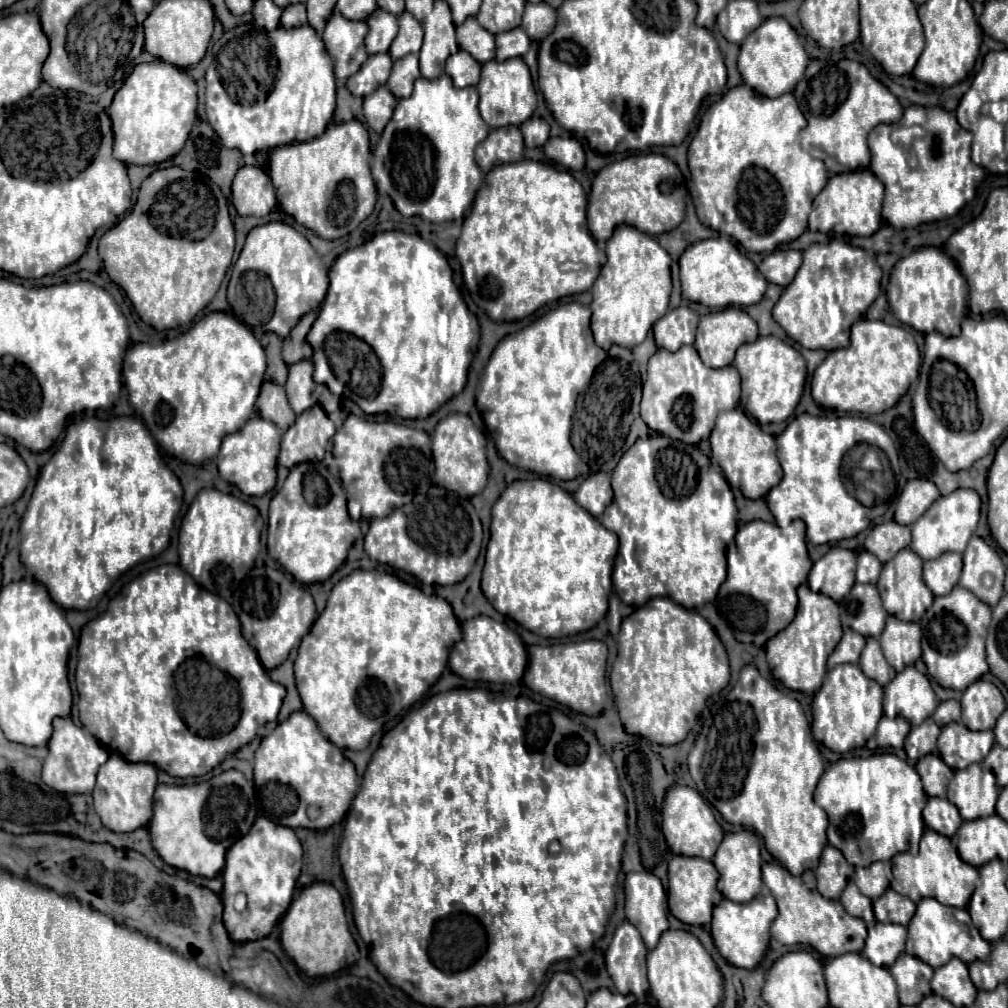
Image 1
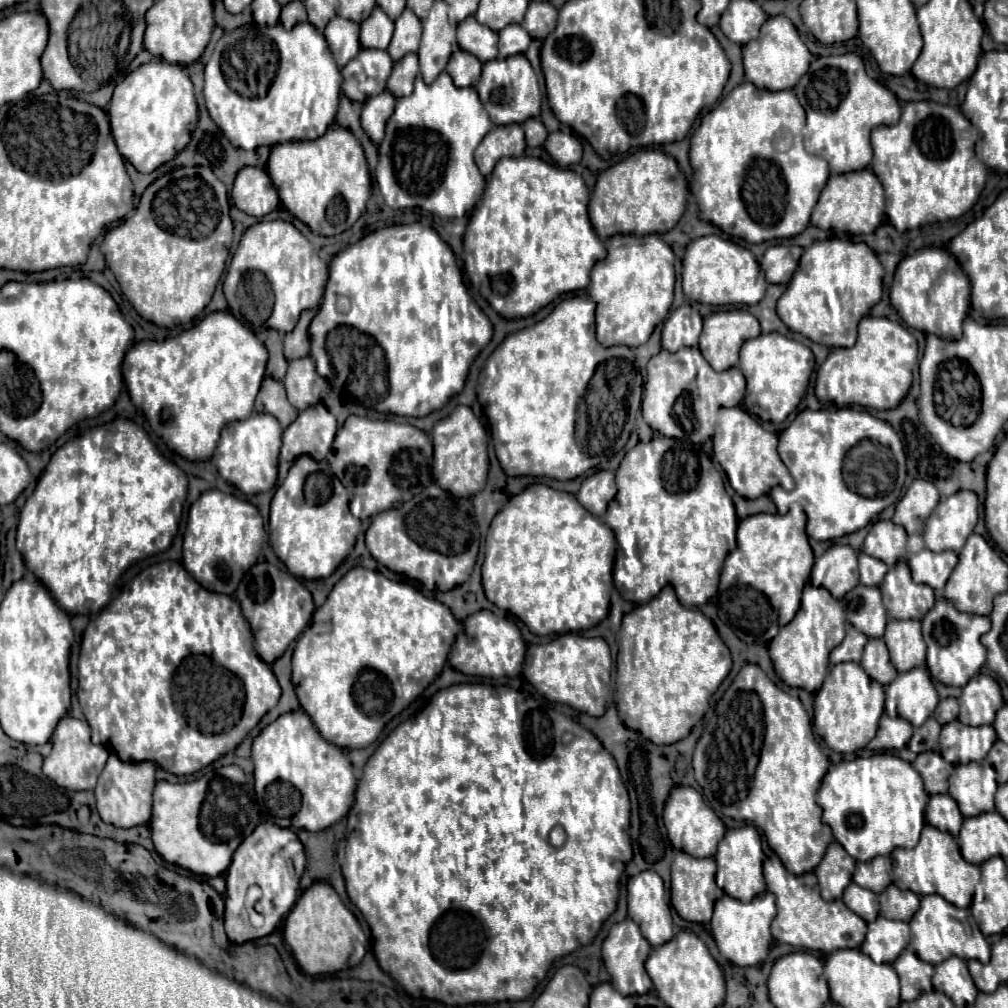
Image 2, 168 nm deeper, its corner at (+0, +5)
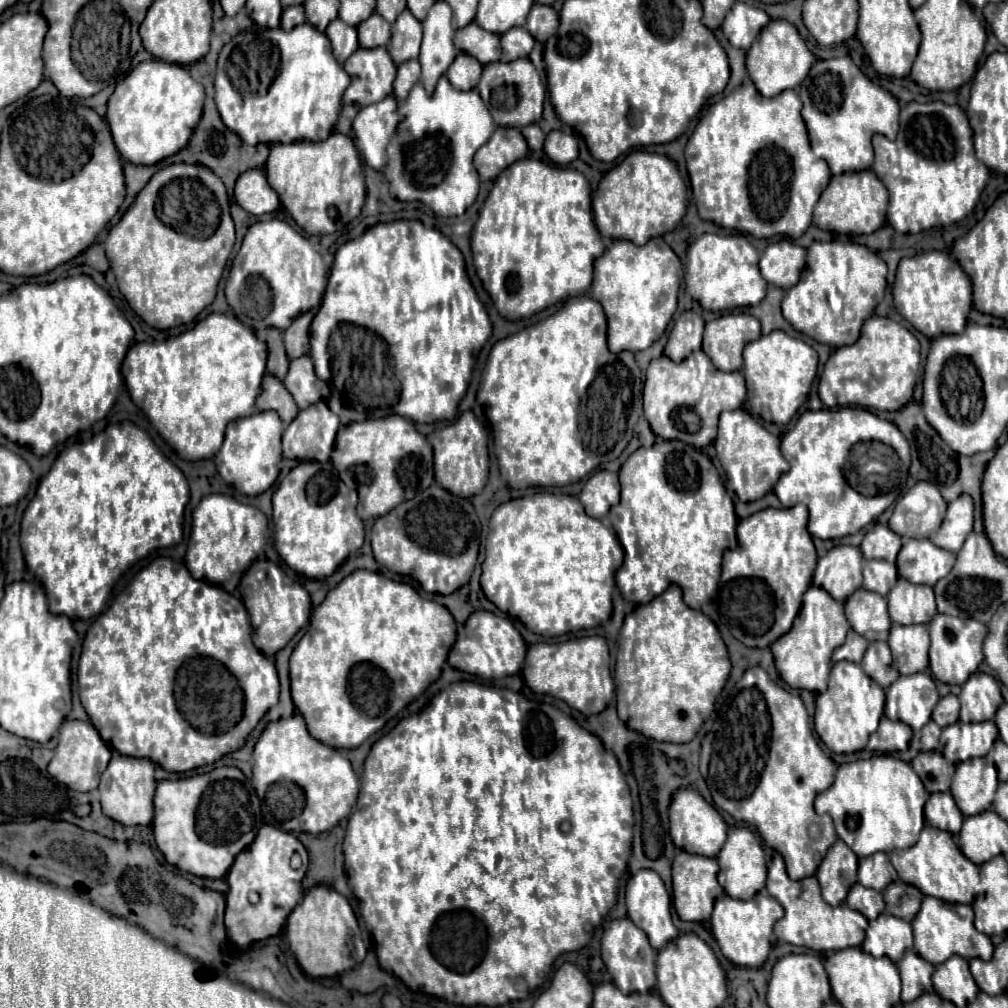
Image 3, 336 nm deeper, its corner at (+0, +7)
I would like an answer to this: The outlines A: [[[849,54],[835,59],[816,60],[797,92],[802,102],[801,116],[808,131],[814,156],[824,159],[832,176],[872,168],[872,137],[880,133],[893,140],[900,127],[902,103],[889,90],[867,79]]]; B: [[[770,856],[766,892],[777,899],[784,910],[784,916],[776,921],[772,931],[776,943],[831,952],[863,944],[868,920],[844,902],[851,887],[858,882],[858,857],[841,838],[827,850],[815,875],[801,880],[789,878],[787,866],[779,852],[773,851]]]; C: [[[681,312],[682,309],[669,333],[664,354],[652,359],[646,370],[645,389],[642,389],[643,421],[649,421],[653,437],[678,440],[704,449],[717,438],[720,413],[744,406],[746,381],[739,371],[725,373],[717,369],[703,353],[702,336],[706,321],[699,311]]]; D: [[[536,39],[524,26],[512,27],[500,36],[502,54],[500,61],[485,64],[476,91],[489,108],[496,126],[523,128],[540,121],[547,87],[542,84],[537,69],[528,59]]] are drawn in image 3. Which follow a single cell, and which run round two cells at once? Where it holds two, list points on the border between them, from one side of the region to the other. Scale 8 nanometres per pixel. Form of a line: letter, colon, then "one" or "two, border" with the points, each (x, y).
A: one
B: two, border (814, 875), (819, 885), (821, 896), (827, 902), (833, 906), (844, 902)
C: two, border (702, 341), (698, 349), (678, 361), (672, 360), (664, 354)
D: two, border (527, 58), (520, 57), (510, 59), (507, 62), (500, 60)

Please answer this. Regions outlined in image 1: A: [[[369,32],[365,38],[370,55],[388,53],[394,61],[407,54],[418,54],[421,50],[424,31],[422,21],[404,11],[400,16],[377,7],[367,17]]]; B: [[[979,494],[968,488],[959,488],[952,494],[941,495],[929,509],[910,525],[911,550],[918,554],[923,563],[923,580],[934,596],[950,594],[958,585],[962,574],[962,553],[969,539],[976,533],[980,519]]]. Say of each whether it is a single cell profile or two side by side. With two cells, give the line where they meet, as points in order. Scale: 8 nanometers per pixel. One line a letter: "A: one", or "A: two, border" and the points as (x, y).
A: two, border (398, 16), (397, 33), (390, 42), (388, 52)
B: two, border (961, 553), (958, 551), (945, 551), (937, 557), (924, 561)

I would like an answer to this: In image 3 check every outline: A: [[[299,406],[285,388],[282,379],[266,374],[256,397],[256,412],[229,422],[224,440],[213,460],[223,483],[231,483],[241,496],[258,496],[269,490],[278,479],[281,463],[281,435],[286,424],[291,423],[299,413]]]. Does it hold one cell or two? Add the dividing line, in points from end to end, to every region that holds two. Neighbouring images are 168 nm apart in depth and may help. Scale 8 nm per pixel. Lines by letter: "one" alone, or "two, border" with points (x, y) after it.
A: two, border (256, 410), (272, 409), (285, 424)

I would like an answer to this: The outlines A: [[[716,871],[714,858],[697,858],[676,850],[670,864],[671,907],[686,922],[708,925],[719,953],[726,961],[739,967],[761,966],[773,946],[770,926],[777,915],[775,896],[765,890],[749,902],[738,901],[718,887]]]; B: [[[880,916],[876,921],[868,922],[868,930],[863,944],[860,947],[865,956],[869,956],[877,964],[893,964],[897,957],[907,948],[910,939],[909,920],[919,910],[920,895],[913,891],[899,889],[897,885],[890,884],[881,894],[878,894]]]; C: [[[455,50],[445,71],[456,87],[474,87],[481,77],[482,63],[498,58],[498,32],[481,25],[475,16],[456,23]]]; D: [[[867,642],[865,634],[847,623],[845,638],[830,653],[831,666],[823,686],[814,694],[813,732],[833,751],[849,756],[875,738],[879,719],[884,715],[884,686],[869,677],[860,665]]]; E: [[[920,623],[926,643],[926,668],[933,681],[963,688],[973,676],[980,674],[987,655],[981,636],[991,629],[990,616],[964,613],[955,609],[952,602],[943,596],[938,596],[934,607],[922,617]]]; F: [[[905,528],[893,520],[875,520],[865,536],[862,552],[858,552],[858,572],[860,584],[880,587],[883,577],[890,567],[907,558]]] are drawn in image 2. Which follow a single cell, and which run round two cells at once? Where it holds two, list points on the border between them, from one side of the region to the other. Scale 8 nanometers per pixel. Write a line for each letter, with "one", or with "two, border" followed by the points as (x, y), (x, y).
A: two, border (723, 893), (713, 906), (708, 925)
B: two, border (880, 916), (905, 920), (907, 922)
C: two, border (456, 47), (470, 52), (481, 64)
D: two, border (859, 663), (844, 661), (831, 665)
E: one
F: two, border (862, 552), (864, 551), (875, 556), (889, 567)

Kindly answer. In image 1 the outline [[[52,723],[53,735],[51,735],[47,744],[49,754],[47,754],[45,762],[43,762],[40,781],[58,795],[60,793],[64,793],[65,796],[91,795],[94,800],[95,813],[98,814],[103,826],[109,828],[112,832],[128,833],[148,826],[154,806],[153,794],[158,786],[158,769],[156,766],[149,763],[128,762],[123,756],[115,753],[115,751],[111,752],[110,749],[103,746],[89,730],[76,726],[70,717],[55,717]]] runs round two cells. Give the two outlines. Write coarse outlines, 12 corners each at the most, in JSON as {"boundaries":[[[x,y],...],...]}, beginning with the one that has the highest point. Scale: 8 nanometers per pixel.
{"boundaries":[[[55,717],[40,781],[91,795],[110,749]],[[112,751],[91,793],[103,826],[148,826],[158,786],[154,764]]]}

